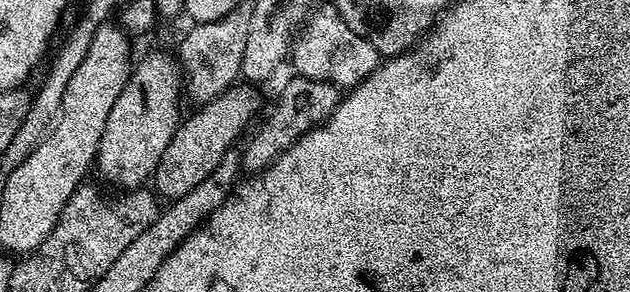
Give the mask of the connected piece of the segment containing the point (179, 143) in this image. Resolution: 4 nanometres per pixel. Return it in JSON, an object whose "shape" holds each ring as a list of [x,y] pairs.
{"shape":[[[251,83],[233,84],[212,101],[202,102],[192,117],[184,116],[180,120],[173,139],[169,139],[169,147],[165,147],[165,155],[161,155],[159,166],[155,168],[153,189],[160,198],[175,201],[193,191],[201,179],[213,175],[217,163],[221,163],[226,153],[232,152],[235,140],[248,132],[247,124],[259,109],[259,93],[255,89],[258,88]]]}

